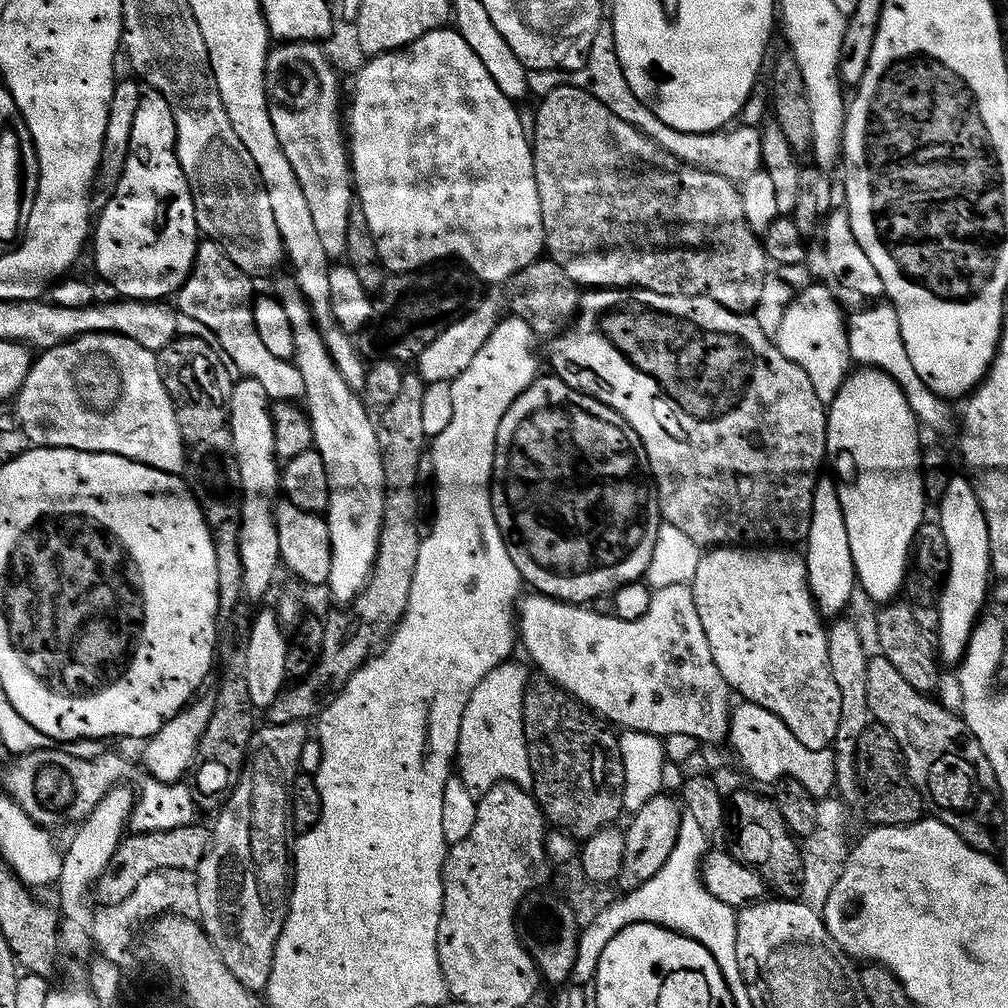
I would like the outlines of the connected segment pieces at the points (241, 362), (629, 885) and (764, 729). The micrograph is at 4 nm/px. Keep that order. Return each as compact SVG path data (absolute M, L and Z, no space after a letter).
M201 239L192 263L192 273L184 279L180 291L175 293L175 307L185 316L198 318L198 322L206 326L209 334L213 337L216 335L215 343L219 351L231 363L232 360L236 363L235 371L241 377L260 382L265 387L269 401L299 401L304 394L302 374L291 359L274 357L266 350L258 336L258 330L255 329L252 313L254 291L252 292L252 284L248 280L251 280L249 273L234 266L234 262L230 262L224 251L215 247L211 240Z
M659 792L650 798L640 810L634 812L626 828L624 828L621 841L621 860L619 874L615 883L619 891L632 891L648 881L662 868L670 851L677 841L677 832L680 829L680 808L664 792Z
M745 700L736 703L729 711L726 740L754 779L772 784L788 777L798 780L815 798L827 797L831 793L836 782L835 760L831 749L811 750L802 745L791 734L790 728L773 712Z

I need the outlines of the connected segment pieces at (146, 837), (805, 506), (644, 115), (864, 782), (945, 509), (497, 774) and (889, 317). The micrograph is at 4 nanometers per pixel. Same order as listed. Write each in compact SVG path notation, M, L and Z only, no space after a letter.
M193 822L186 826L178 826L170 830L157 832L138 832L123 837L117 846L114 859L101 874L94 885L94 896L100 904L116 904L122 902L150 871L163 867L177 867L180 870L195 870L208 853L211 846L212 834L200 822Z
M588 288L579 293L574 319L563 332L551 337L547 344L548 364L552 367L549 369L558 379L566 382L571 388L577 388L579 392L585 392L586 395L592 396L595 400L600 400L606 406L613 408L618 414L622 414L622 418L626 418L629 426L636 431L644 447L644 453L648 456L650 476L654 481L654 491L660 502L660 515L669 525L677 527L686 539L692 540L693 543L699 546L740 546L746 542L743 540L764 540L767 536L772 540L785 540L785 545L796 546L808 539L812 495L814 494L817 479L822 472L820 471L820 463L823 465L826 460L826 449L828 446L826 442L826 426L828 425L826 405L818 398L818 394L814 394L814 385L811 384L806 370L802 370L802 366L798 366L786 359L782 354L782 350L777 346L775 339L767 337L762 332L761 326L758 326L758 322L752 314L748 312L732 312L726 306L714 302L709 296L667 296L666 294L651 292L645 288Z
M611 19L601 20L598 30L588 51L584 66L573 69L529 69L527 86L529 93L536 98L545 96L550 90L562 85L576 85L594 95L608 110L611 110L630 122L631 125L644 132L660 148L692 167L704 169L710 173L721 174L732 183L739 184L750 178L751 174L761 169L761 129L757 126L740 126L714 132L684 132L674 130L658 119L631 90L626 76L618 62L617 50L614 46L614 32Z
M872 722L862 730L856 748L856 778L859 795L864 796L864 816L872 826L894 826L895 824L915 824L921 819L922 797L910 782L904 768L904 756L898 742L886 730L886 726Z
M953 475L949 477L946 490L938 501L940 508L940 524L942 535L946 537L946 550L948 551L948 573L944 576L944 586L939 589L940 601L936 604L936 632L934 631L934 643L938 649L938 656L945 665L959 665L964 659L964 651L968 645L968 639L976 626L976 621L981 619L984 608L984 595L989 595L988 576L990 577L990 565L988 562L988 527L986 518L982 514L981 504L978 502L976 491L971 481L965 475Z
M509 658L503 664L499 664L478 686L474 686L474 694L470 694L470 702L466 702L466 710L462 714L462 726L458 734L458 746L454 761L455 771L462 778L466 790L479 798L500 780L508 780L520 788L531 789L532 771L530 770L530 758L528 747L524 737L524 690L529 683L530 675L520 664L515 664L515 659Z
M872 302L867 307L853 311L847 317L846 327L848 354L857 365L881 368L883 372L890 374L890 378L898 382L902 394L906 394L910 410L925 429L947 426L949 401L934 390L930 390L930 386L926 386L926 382L918 378L918 370L914 370L914 365L910 362L910 354L906 354L906 346L902 342L902 330L898 326L898 314L891 302Z

